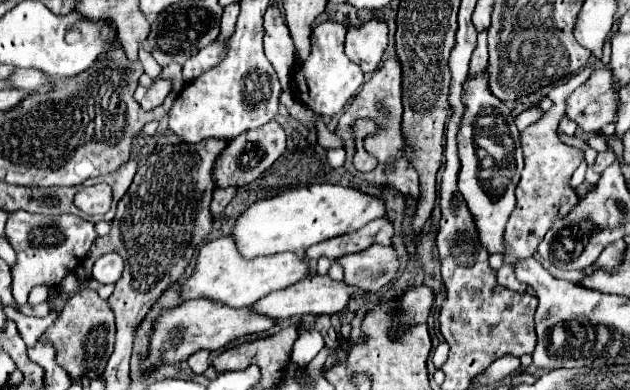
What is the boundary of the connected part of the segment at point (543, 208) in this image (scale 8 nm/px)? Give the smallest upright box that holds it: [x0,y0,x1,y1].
[497,67,593,293]

